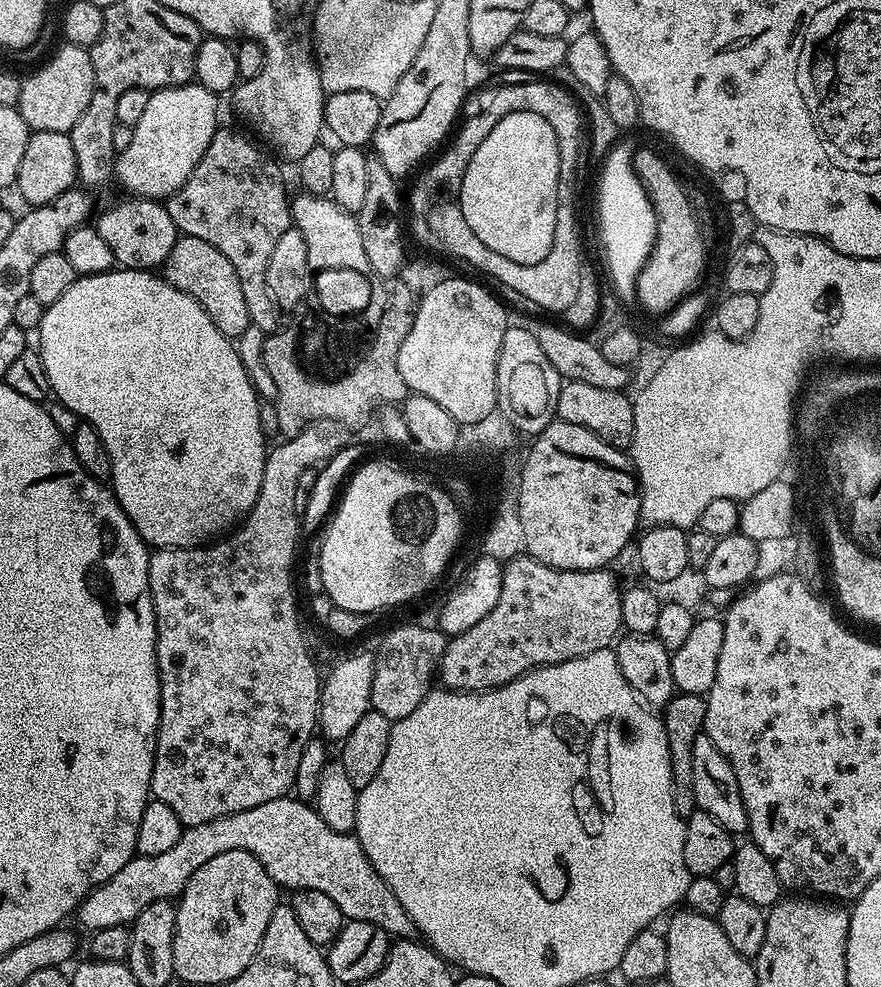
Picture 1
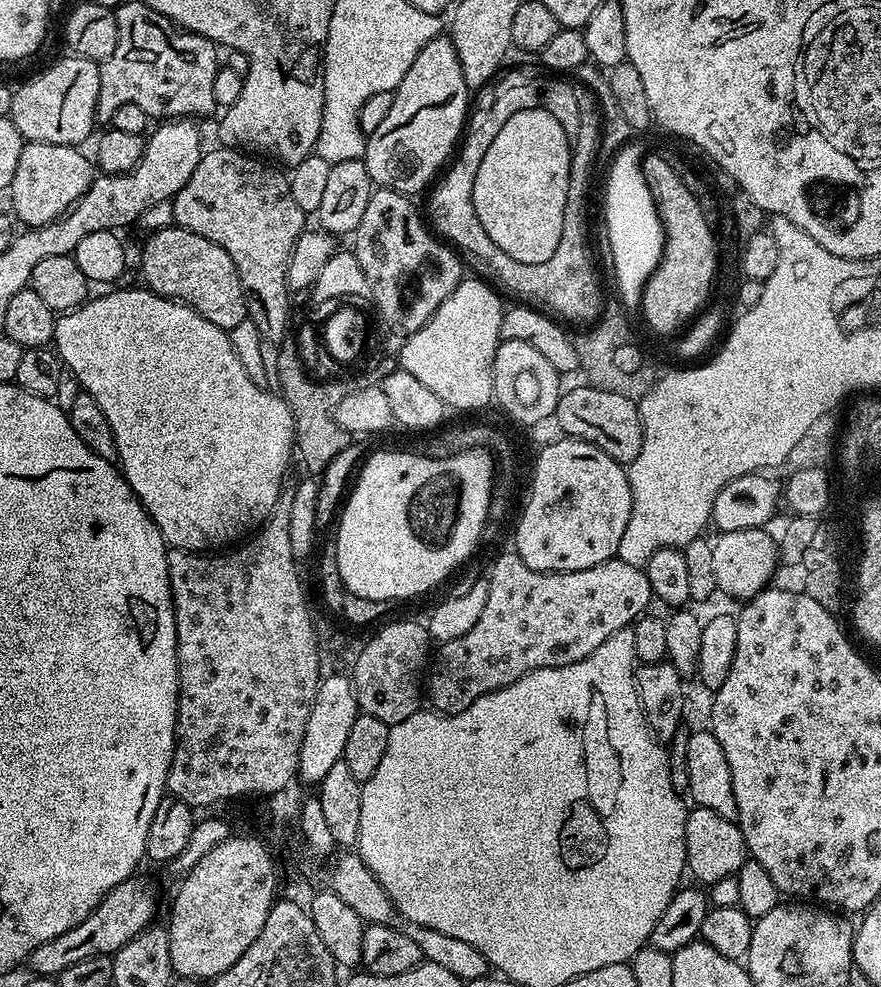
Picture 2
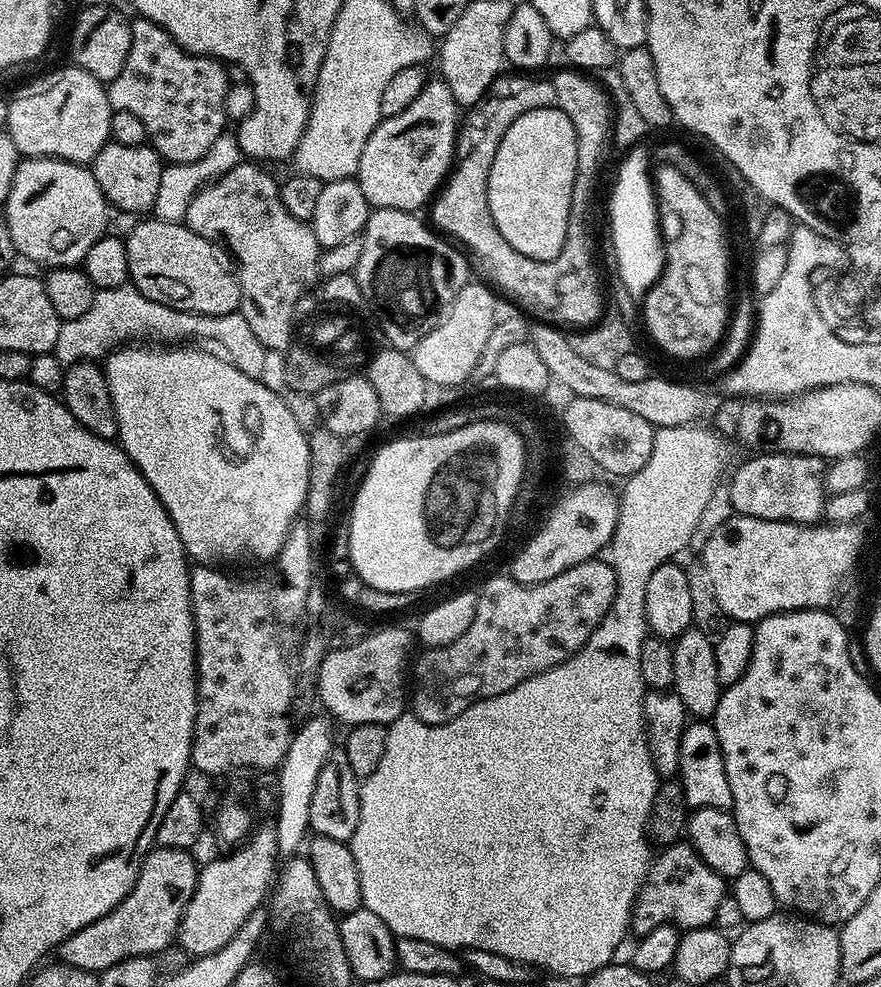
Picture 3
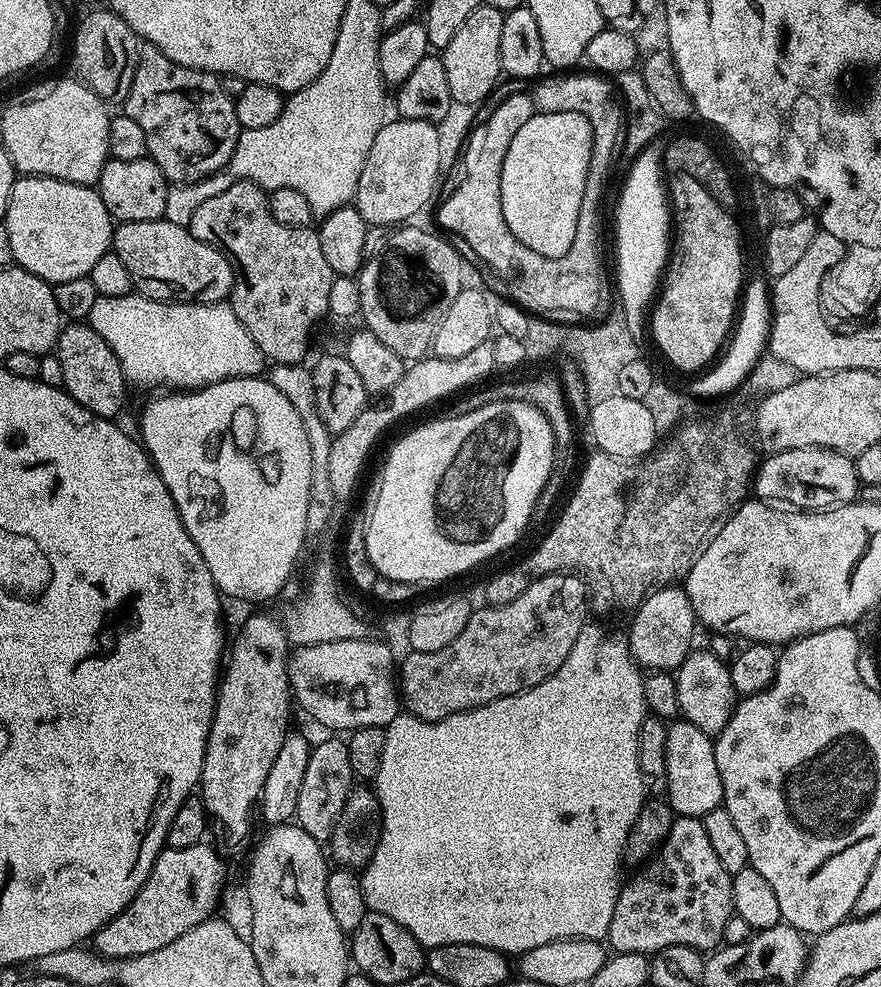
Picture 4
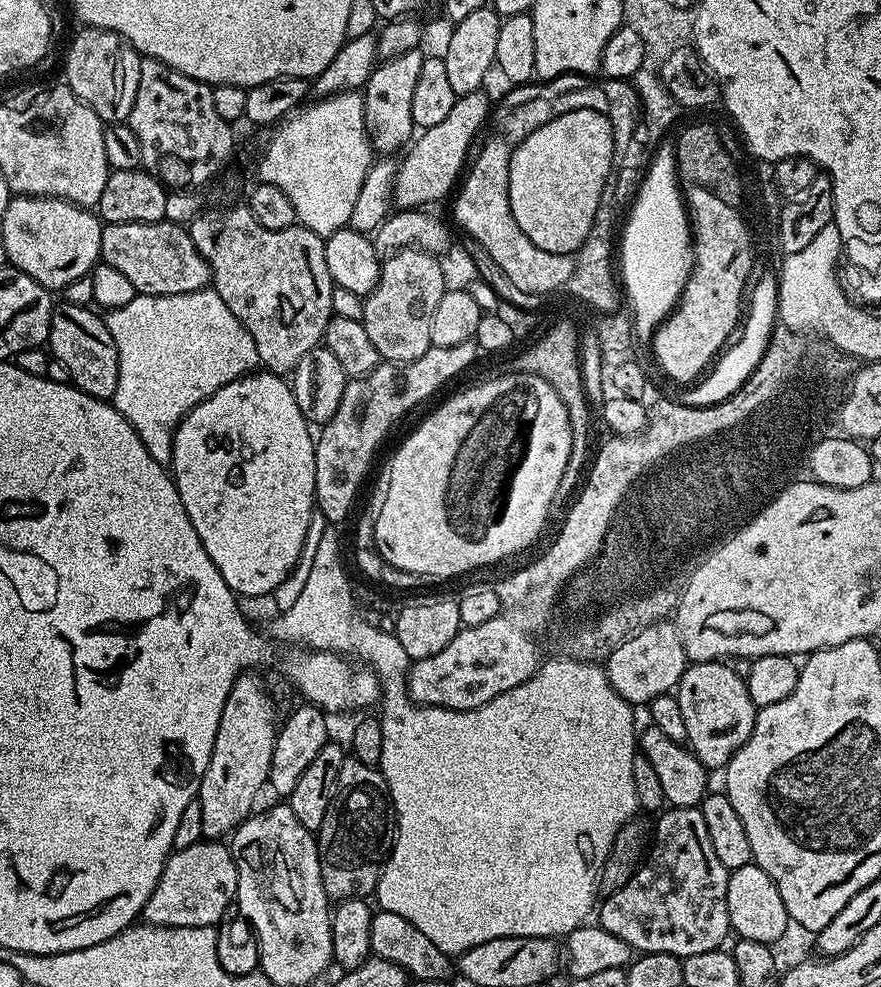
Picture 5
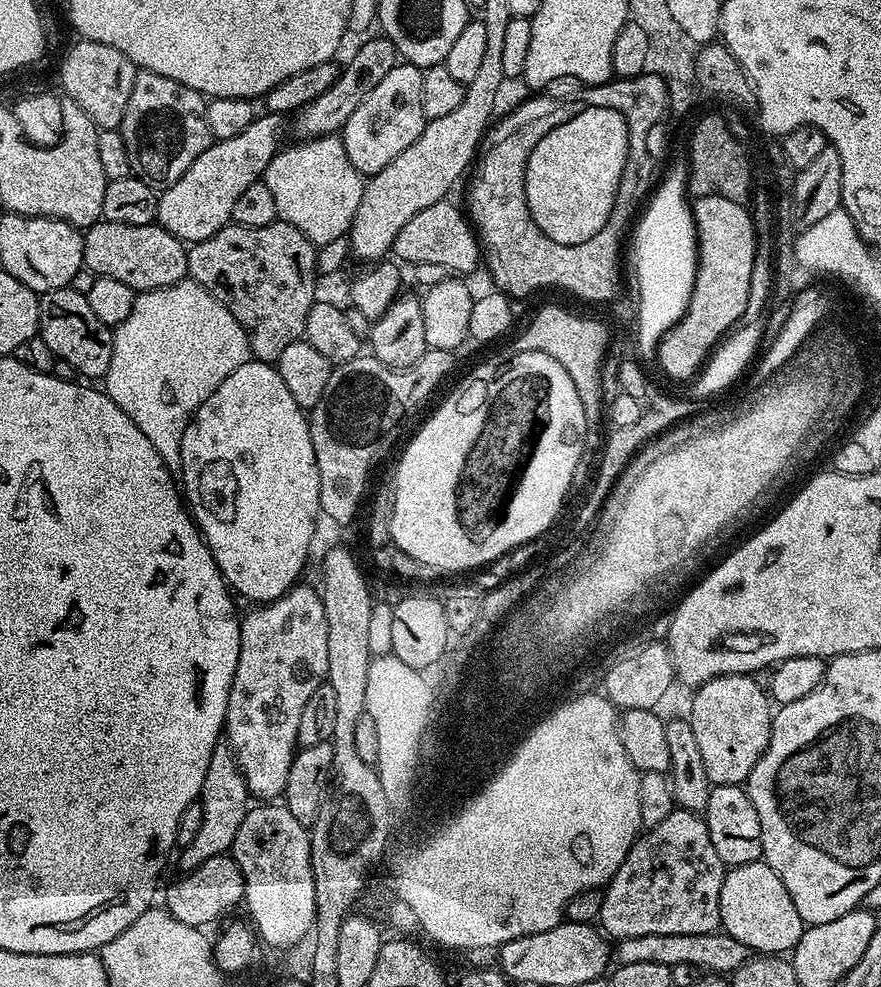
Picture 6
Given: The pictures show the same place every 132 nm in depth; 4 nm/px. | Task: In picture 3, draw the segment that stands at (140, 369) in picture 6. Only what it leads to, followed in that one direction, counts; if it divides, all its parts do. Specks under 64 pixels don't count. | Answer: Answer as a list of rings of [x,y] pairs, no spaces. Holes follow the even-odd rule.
[[[131,282],[117,288],[101,288],[96,291],[94,302],[86,314],[61,323],[58,342],[54,342],[51,353],[60,364],[67,366],[76,363],[78,354],[111,354],[129,342],[192,342],[195,336],[224,344],[223,355],[238,370],[242,370],[242,374],[255,380],[260,379],[268,349],[262,346],[262,342],[258,342],[254,330],[250,330],[250,322],[246,322],[243,314],[235,311],[225,316],[199,316],[197,312],[183,312],[146,298]]]

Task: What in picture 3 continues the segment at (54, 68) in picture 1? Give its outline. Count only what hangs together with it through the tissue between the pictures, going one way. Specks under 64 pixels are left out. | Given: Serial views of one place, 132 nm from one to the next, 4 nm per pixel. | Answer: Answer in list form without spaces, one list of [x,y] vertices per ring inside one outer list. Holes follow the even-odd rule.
[[[68,66],[68,69],[53,84],[46,85],[41,92],[28,92],[25,96],[18,97],[17,100],[14,98],[8,100],[6,131],[21,157],[49,156],[55,160],[88,166],[98,154],[98,150],[102,150],[102,146],[109,143],[110,118],[113,111],[108,101],[105,81],[94,78],[94,74],[86,74],[86,70]]]

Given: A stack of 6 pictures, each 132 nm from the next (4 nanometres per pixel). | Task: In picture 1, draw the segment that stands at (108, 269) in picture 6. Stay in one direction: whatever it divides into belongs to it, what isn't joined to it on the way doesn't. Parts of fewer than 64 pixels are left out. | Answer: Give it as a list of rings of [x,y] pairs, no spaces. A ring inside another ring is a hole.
[[[183,234],[177,235],[174,250],[166,257],[162,265],[162,275],[182,294],[190,294],[210,314],[214,326],[222,330],[229,338],[239,338],[251,325],[250,310],[246,310],[246,297],[242,294],[242,282],[238,282],[238,274],[234,266],[230,266],[230,258],[222,254],[222,250],[214,250],[210,242],[202,242],[202,238],[194,238]]]

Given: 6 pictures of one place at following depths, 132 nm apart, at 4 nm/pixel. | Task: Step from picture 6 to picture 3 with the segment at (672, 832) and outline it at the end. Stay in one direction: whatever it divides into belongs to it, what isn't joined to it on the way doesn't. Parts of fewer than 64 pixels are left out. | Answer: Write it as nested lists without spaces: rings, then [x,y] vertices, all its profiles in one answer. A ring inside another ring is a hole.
[[[687,842],[669,844],[660,857],[651,861],[648,875],[632,902],[631,931],[637,937],[648,936],[663,924],[680,930],[706,928],[715,925],[719,903],[726,897],[725,877],[718,875]]]

